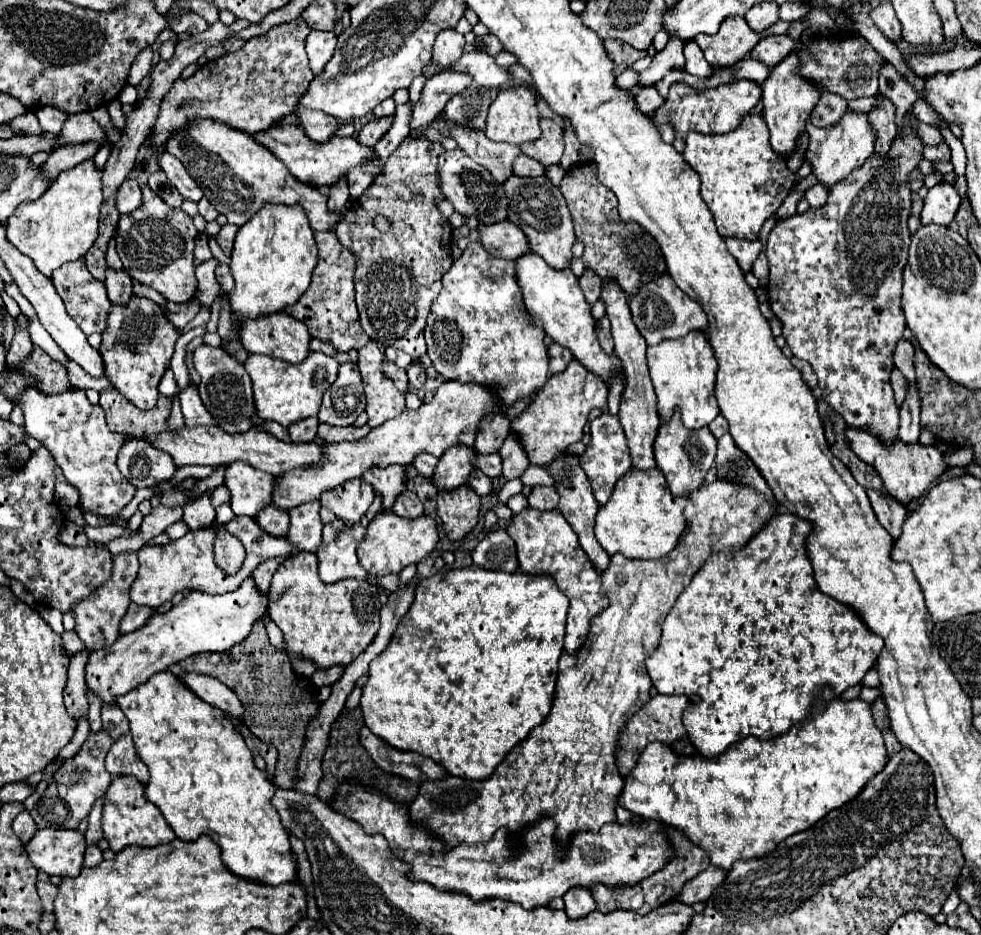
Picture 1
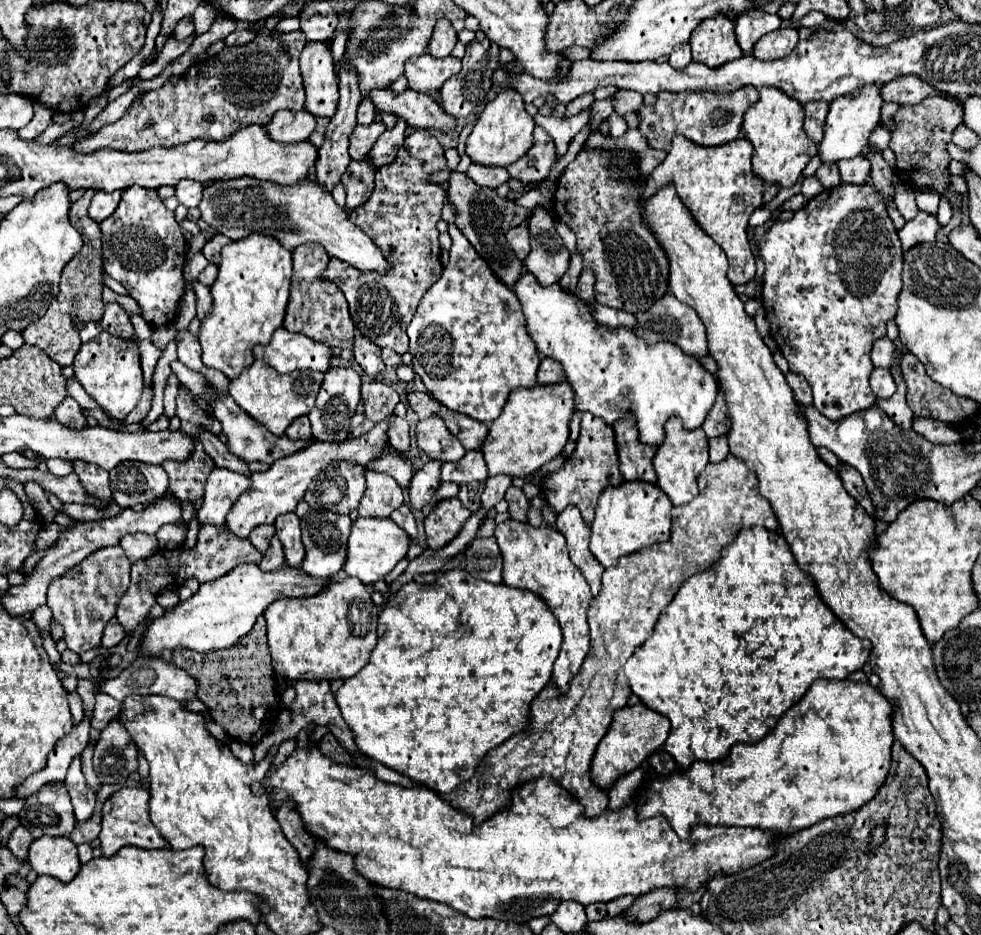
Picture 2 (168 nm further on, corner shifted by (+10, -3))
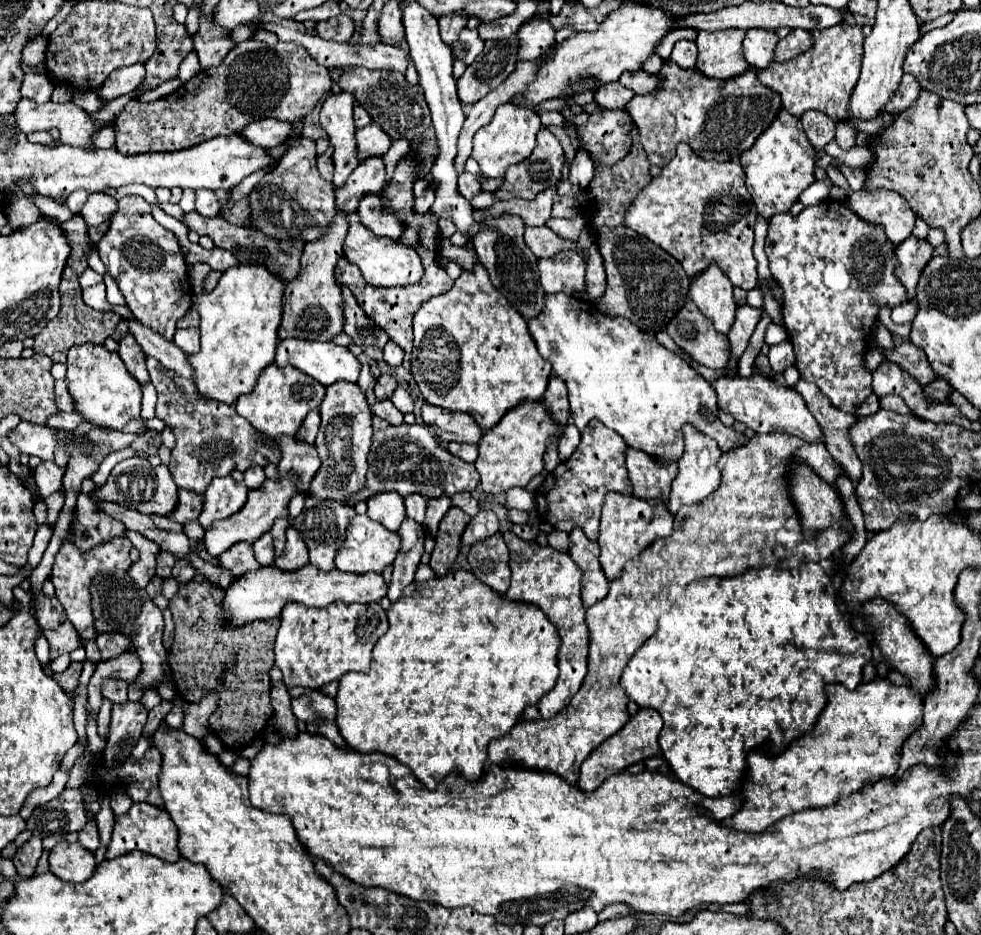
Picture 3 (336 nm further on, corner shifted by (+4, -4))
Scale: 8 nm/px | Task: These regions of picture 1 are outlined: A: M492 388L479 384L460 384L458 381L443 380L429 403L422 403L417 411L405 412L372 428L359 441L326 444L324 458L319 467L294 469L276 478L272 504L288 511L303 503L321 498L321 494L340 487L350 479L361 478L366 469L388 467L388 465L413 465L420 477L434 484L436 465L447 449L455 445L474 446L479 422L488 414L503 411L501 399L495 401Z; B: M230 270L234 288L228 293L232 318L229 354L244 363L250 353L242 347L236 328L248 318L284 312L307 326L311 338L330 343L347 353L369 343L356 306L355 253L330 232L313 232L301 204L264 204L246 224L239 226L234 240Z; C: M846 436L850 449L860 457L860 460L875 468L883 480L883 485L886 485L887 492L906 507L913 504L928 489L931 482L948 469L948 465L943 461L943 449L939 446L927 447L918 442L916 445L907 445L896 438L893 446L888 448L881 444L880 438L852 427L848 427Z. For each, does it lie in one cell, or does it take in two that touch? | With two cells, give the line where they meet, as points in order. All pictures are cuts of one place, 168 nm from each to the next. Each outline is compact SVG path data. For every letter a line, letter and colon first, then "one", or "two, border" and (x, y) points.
A: two, border (438, 458), (428, 452), (421, 452), (411, 464)
B: two, border (314, 232), (318, 259), (312, 270), (310, 282), (296, 301), (288, 304), (284, 311)
C: one

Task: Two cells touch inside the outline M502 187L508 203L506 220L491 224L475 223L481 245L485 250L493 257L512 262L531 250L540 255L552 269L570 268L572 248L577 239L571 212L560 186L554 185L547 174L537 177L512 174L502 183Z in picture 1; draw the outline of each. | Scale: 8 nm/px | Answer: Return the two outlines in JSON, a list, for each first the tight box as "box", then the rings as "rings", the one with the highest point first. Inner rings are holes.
[{"box":[502,174,577,269],"rings":[[[512,174],[502,183],[502,187],[508,203],[506,221],[516,225],[525,233],[531,252],[540,255],[552,269],[570,268],[573,258],[572,248],[577,239],[571,212],[560,186],[554,185],[547,174],[537,177]]]},{"box":[475,221,529,262],"rings":[[[499,221],[491,224],[475,223],[481,245],[496,258],[514,262],[529,251],[529,243],[525,233],[509,221]]]}]

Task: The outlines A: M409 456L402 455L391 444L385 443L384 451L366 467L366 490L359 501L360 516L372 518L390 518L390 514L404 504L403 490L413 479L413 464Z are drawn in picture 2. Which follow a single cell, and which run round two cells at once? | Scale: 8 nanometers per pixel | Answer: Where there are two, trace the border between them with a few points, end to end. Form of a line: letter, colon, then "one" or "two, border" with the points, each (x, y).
A: two, border (366, 470), (386, 473), (401, 488)

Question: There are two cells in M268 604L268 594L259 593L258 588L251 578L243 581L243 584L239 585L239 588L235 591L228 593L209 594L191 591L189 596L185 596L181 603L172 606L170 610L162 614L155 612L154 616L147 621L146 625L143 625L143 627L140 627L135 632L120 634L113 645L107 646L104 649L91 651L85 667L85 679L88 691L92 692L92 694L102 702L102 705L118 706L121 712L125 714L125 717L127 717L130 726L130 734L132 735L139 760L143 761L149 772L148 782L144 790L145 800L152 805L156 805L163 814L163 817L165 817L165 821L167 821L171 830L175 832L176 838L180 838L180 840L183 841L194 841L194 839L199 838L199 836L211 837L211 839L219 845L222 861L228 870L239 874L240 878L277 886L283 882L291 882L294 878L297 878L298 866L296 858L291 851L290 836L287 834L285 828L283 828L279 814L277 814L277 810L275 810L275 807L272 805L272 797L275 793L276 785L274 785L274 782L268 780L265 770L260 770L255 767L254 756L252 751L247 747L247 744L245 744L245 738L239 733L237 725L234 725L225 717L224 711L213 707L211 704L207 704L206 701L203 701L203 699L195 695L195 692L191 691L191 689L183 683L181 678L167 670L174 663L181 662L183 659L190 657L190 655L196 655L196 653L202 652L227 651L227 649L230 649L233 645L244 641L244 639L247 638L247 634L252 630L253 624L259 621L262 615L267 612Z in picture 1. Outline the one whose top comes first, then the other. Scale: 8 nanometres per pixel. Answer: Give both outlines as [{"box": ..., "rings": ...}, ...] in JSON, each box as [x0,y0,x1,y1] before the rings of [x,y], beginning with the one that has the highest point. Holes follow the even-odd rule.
[{"box":[85,578,268,706],"rings":[[[251,578],[243,581],[235,591],[223,594],[200,593],[191,591],[181,603],[172,606],[164,613],[154,613],[146,625],[135,632],[120,634],[117,641],[104,649],[91,651],[85,667],[85,679],[88,691],[102,702],[102,705],[118,706],[118,698],[127,696],[135,687],[146,683],[155,673],[165,671],[174,663],[187,659],[190,655],[202,652],[223,652],[247,638],[253,624],[259,621],[268,610],[268,594],[259,593]]]},{"box":[118,670,298,886],"rings":[[[168,670],[155,673],[146,683],[142,683],[142,685],[135,687],[130,693],[127,693],[127,696],[119,697],[118,707],[129,721],[130,734],[132,735],[139,760],[143,761],[149,772],[148,782],[144,790],[145,800],[152,805],[156,805],[163,814],[163,817],[165,817],[165,821],[167,821],[171,830],[175,832],[176,838],[180,838],[180,840],[183,841],[194,841],[194,839],[199,838],[199,836],[211,837],[211,839],[219,845],[221,849],[221,858],[227,869],[235,874],[239,874],[240,878],[277,886],[283,882],[291,882],[294,878],[298,877],[298,866],[296,858],[291,851],[290,836],[287,834],[285,828],[283,828],[279,814],[277,814],[277,810],[275,810],[275,807],[272,805],[272,797],[275,793],[276,785],[274,785],[274,782],[268,780],[265,770],[260,770],[255,767],[254,756],[252,751],[247,747],[247,744],[245,744],[245,738],[239,733],[237,725],[234,725],[225,717],[224,711],[213,707],[211,704],[207,704],[206,701],[203,701],[203,699],[195,695],[195,692],[191,691],[191,689],[183,683],[181,678]]]}]

